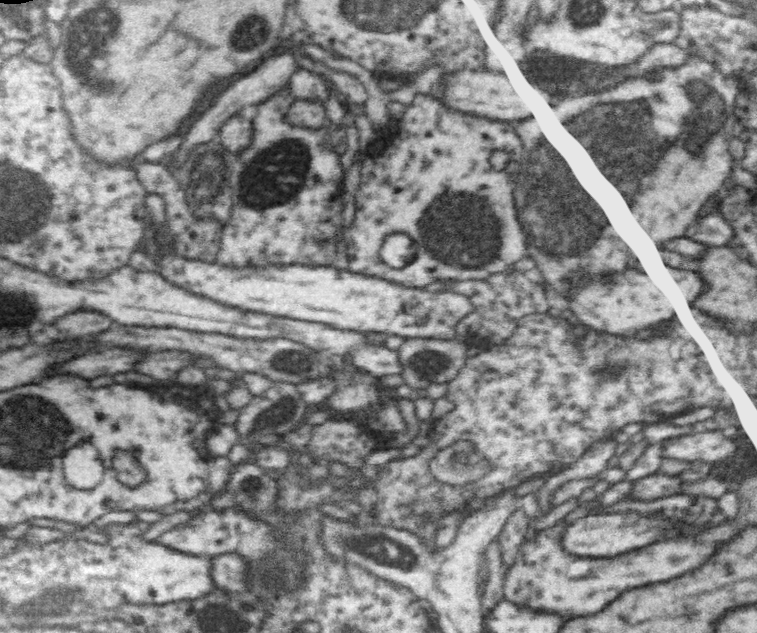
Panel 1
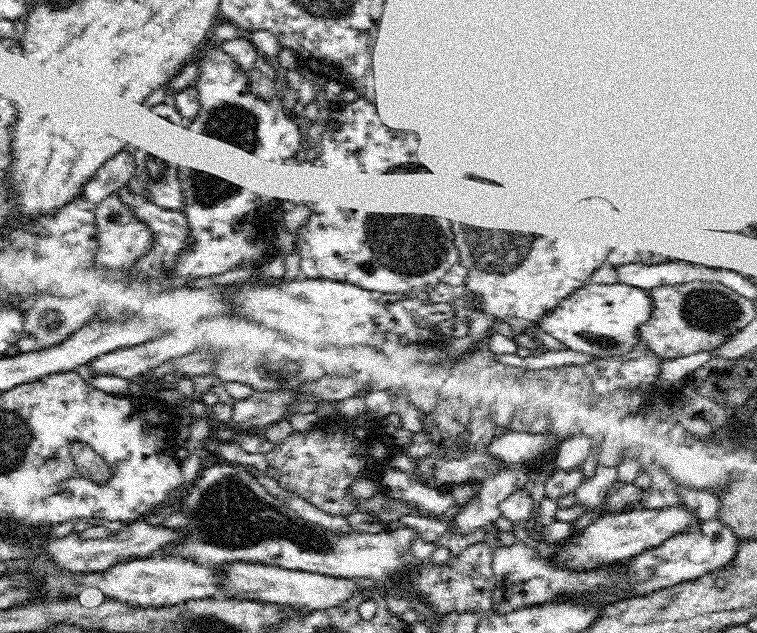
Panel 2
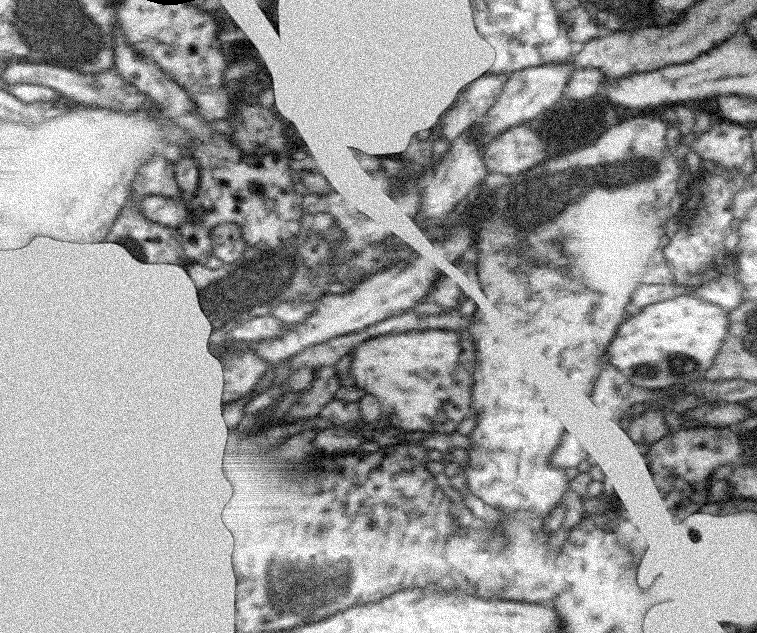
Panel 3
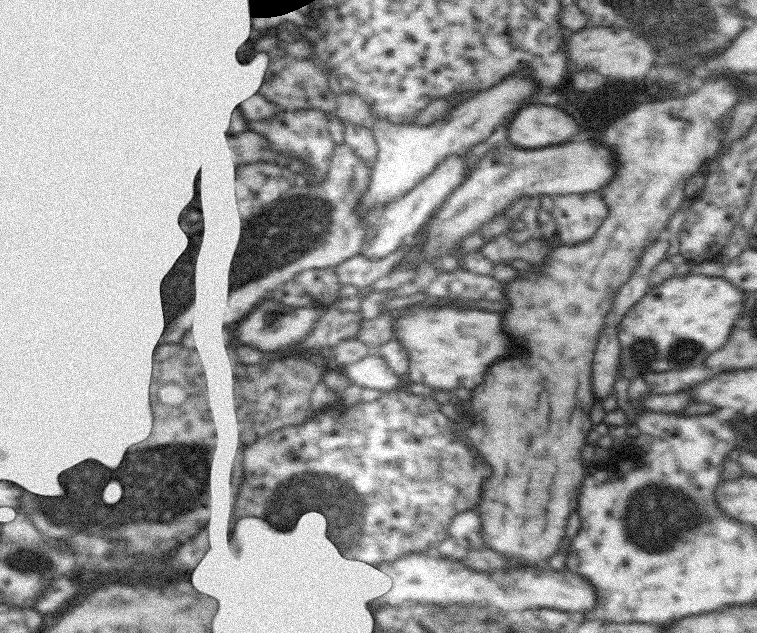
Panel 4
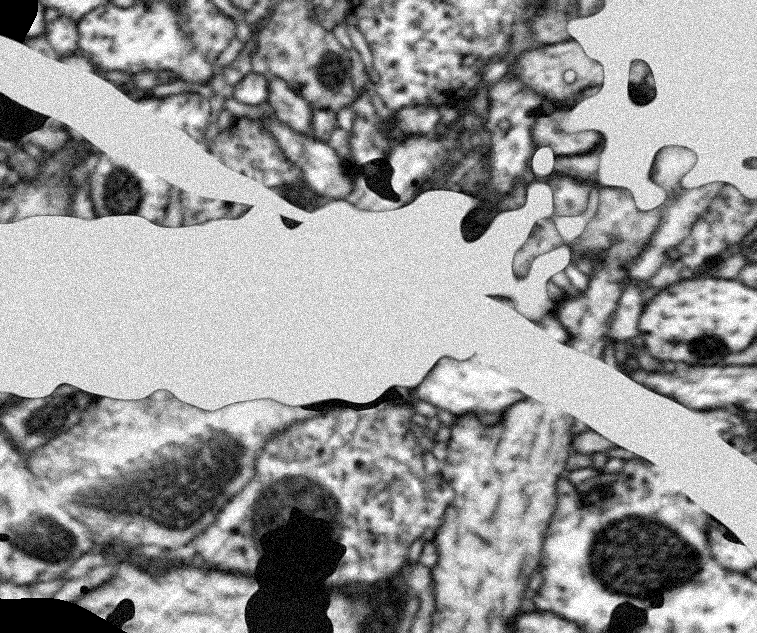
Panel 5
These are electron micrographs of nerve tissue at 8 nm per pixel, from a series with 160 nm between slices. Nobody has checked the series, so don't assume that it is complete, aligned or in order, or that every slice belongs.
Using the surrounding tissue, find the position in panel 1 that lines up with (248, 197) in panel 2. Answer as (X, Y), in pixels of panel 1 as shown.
(302, 195)

